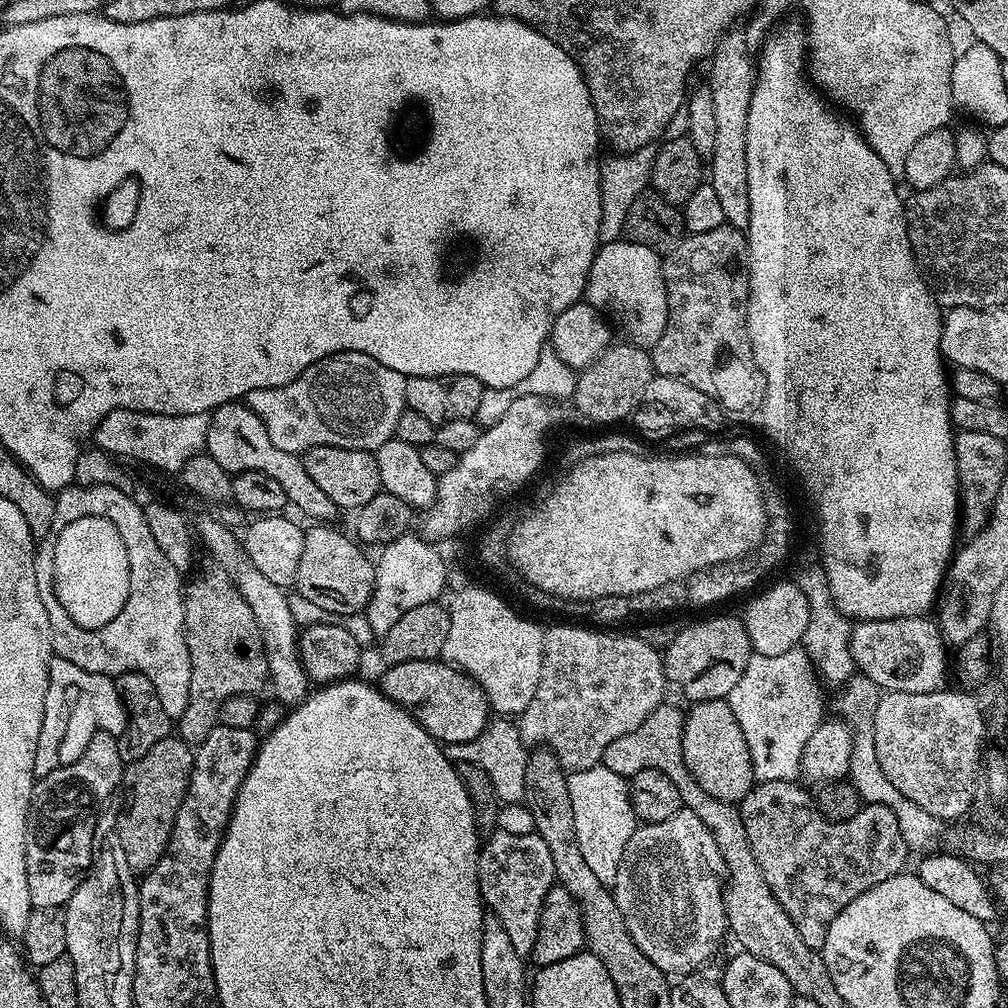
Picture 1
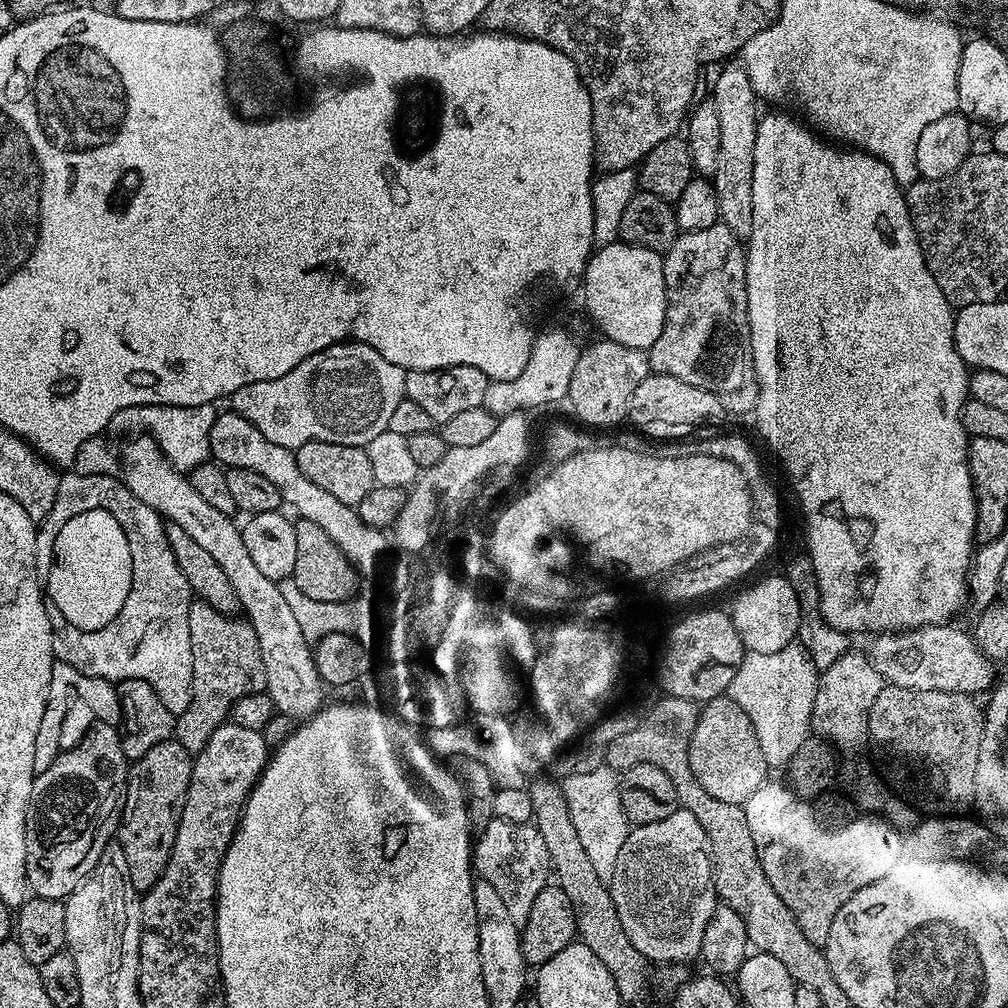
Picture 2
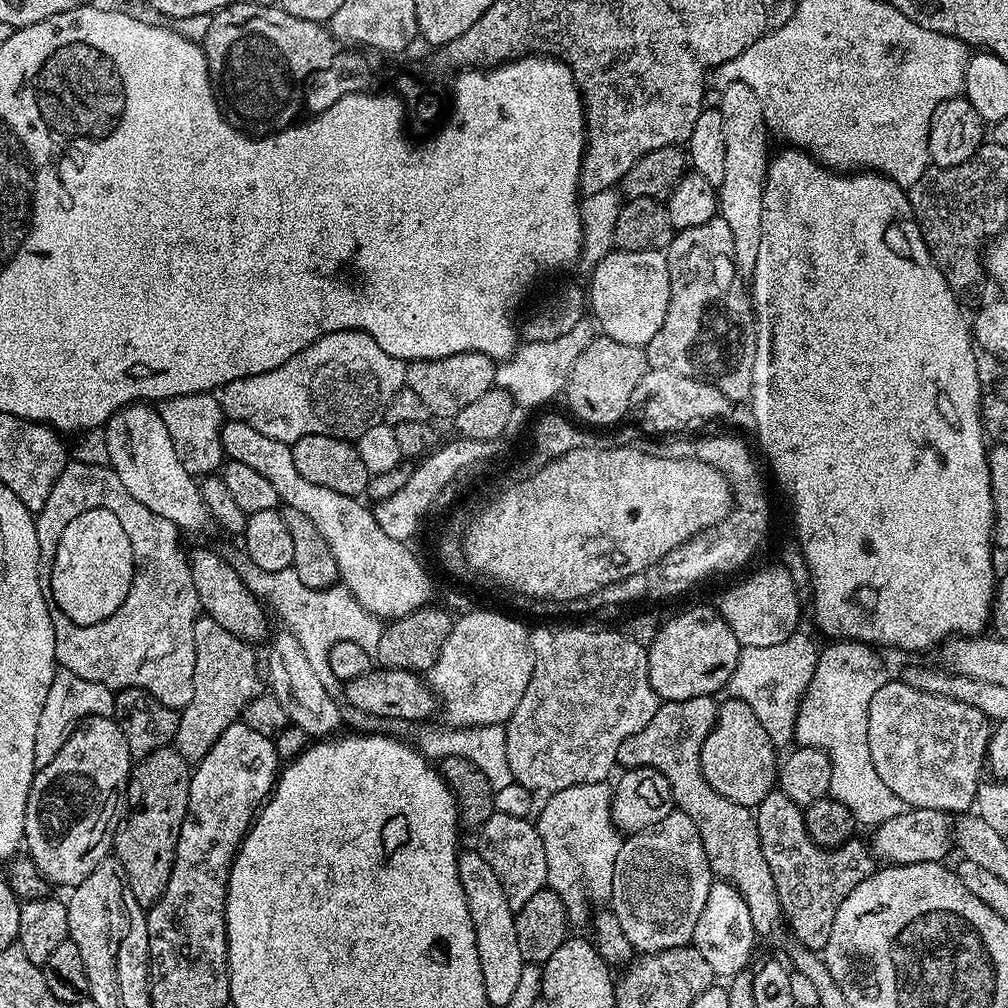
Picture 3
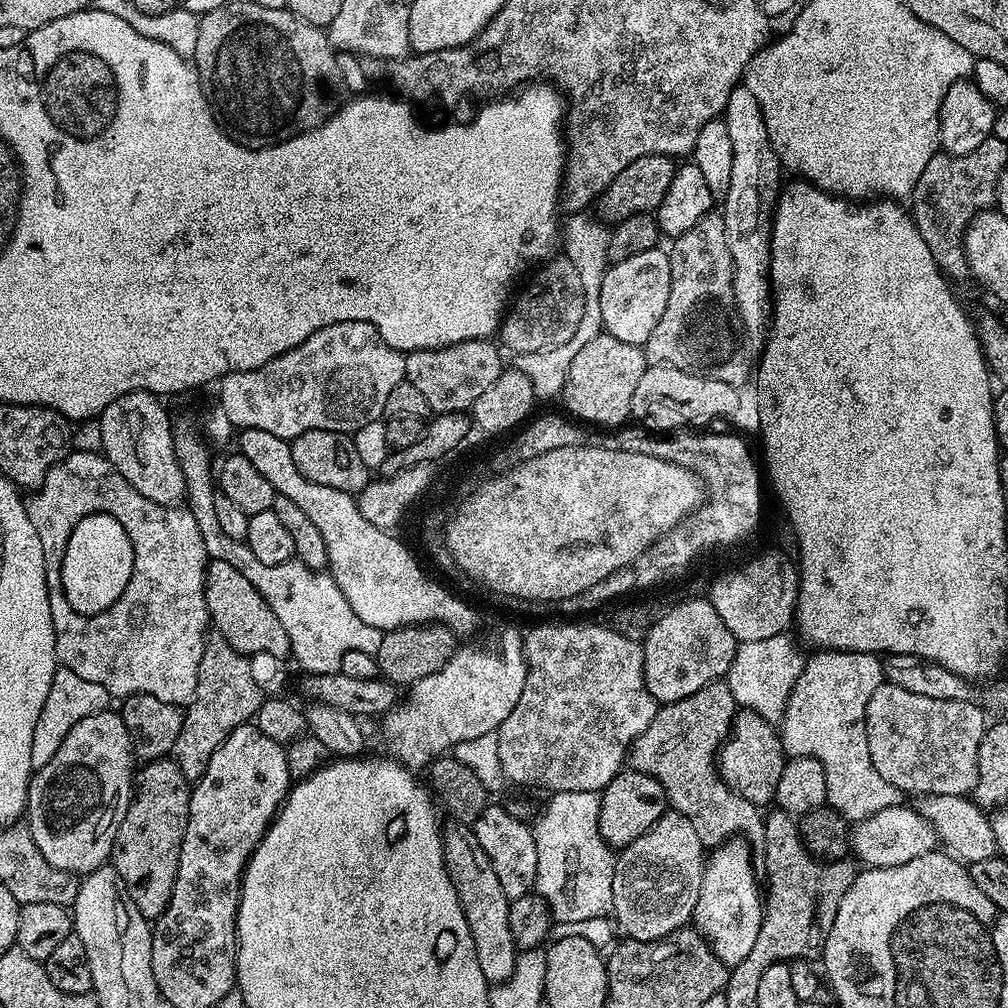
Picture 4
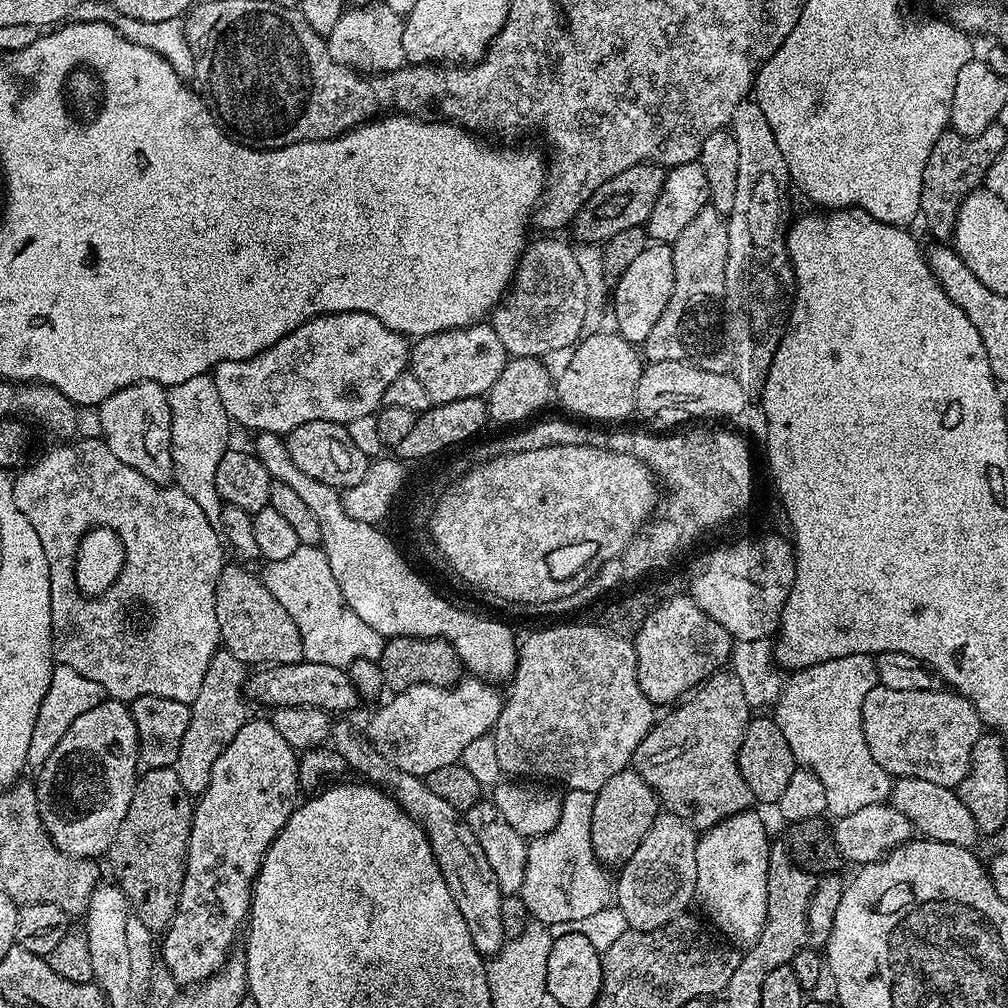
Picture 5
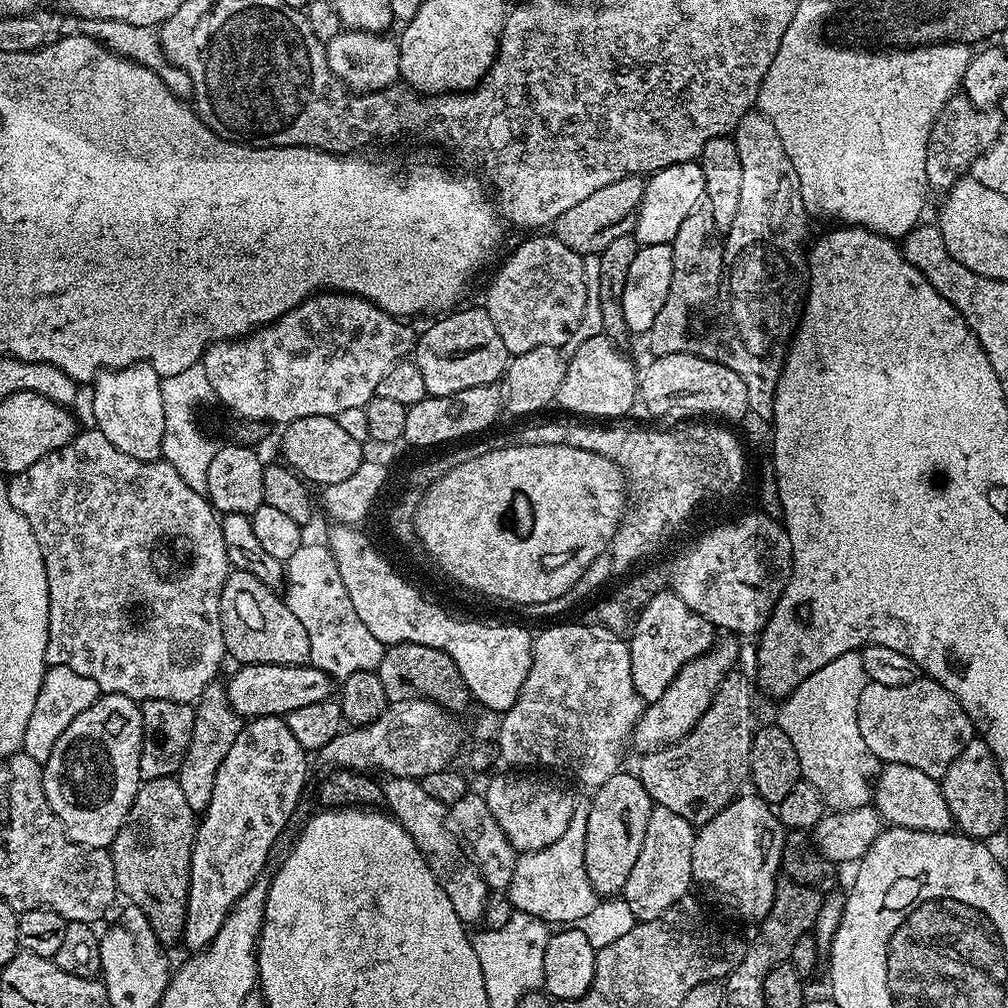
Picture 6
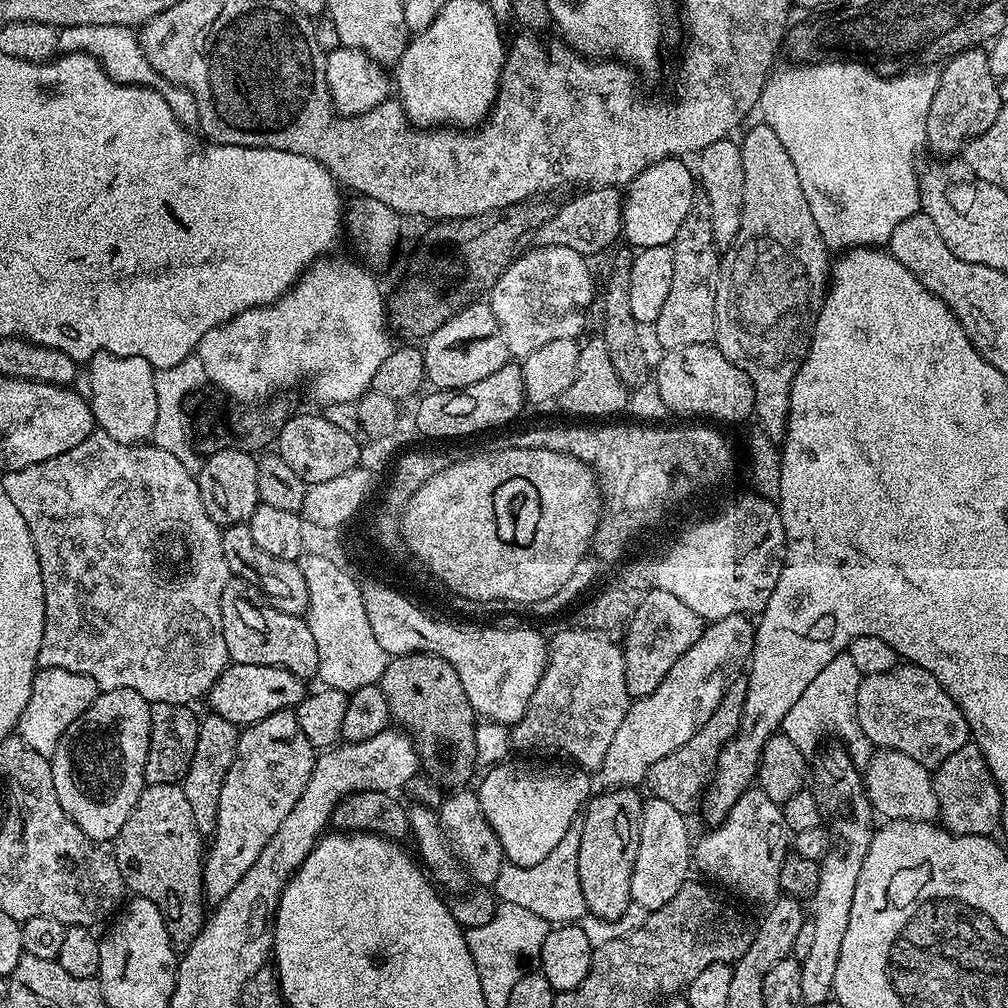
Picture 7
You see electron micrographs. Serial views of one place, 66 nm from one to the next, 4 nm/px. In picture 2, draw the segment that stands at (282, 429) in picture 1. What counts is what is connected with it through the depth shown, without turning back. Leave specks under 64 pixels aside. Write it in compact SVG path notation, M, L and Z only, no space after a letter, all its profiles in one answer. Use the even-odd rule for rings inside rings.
M345 342L310 354L282 378L242 386L230 397L230 408L278 446L295 450L313 440L364 448L388 431L398 402L406 399L404 374L405 369L382 358L378 350Z

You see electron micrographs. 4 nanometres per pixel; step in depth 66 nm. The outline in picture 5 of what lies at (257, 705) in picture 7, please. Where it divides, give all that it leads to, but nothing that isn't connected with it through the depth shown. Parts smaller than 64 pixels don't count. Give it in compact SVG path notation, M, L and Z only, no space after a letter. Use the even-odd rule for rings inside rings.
M306 659L299 664L277 664L264 666L247 677L246 696L249 701L257 700L268 710L280 707L316 707L329 714L348 712L362 698L356 693L354 682L350 682L347 671L338 666L310 662Z

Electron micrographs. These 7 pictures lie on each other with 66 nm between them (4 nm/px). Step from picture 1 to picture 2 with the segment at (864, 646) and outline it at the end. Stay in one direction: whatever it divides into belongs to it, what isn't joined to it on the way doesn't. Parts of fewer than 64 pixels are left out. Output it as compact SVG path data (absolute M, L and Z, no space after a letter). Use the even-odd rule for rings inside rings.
M955 623L928 624L924 628L911 628L909 632L882 632L875 637L870 659L885 685L893 684L910 690L942 690L965 694L987 693L997 679L997 665L977 646L971 631L955 628Z

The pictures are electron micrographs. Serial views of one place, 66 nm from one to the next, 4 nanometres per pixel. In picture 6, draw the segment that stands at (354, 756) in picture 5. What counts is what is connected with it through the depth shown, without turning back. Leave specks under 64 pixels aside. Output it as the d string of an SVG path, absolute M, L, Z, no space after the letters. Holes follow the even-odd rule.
M388 776L380 784L381 797L392 819L398 821L414 838L414 846L422 850L434 878L438 878L438 886L442 886L447 898L453 903L458 918L466 926L473 926L479 919L482 920L487 913L490 889L479 866L472 863L468 849L456 839L456 835L448 828L448 805L438 802L431 794L422 790L419 780Z

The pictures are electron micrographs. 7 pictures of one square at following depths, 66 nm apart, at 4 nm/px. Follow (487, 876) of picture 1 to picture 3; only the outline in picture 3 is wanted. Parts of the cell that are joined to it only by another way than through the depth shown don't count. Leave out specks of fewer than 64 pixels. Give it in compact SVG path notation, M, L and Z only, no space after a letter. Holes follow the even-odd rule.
M495 811L479 828L478 836L478 851L490 866L490 870L494 870L498 882L502 882L506 900L512 909L518 910L526 906L526 902L530 902L530 898L534 898L534 894L538 894L538 890L545 888L548 882L546 846L542 846L542 838L535 823L522 816Z

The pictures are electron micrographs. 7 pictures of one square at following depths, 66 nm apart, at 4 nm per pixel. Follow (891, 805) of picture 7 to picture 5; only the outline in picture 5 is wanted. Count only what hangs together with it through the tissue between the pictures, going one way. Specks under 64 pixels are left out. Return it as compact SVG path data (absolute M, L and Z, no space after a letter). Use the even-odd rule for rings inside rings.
M899 777L893 783L890 803L898 814L904 814L913 829L925 840L950 842L954 846L972 848L975 845L978 829L970 810L964 808L959 791L938 786L938 782L925 782L923 778Z

